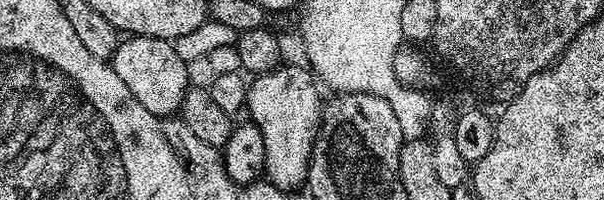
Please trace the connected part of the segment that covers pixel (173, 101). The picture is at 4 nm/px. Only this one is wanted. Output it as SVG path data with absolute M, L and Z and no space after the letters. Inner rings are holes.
M127 36L119 40L118 47L114 52L112 64L116 75L124 79L128 91L140 104L148 107L148 111L159 119L170 119L181 110L186 90L191 88L188 62L176 55L173 44L159 37L136 37Z

